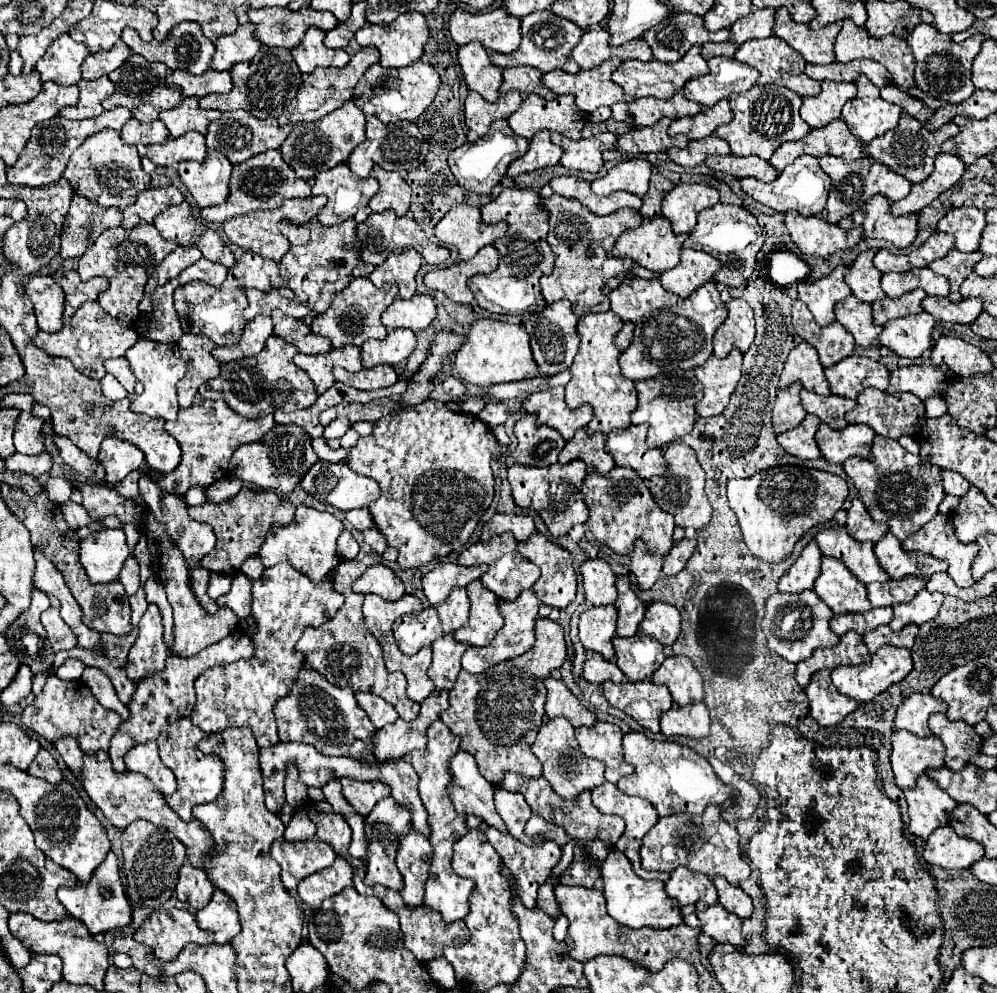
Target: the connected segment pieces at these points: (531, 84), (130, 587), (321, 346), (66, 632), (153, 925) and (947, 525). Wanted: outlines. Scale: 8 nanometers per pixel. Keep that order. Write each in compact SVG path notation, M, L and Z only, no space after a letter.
M519 66L519 68L505 68L503 70L503 84L499 88L501 94L511 92L511 90L519 90L523 94L537 94L545 100L553 100L555 94L543 86L541 82L541 72L537 68L529 68L529 66Z
M133 556L127 558L127 562L119 574L119 582L125 586L125 592L129 596L133 596L139 590L139 564Z
M275 310L271 314L271 318L275 324L275 336L293 344L299 352L303 352L303 354L325 354L331 350L329 340L315 336L303 320L291 318L291 316L283 314L281 310Z
M51 596L51 606L41 614L41 622L47 630L47 638L49 638L55 652L69 650L69 648L77 646L77 638L71 632L71 628L65 624L65 620L61 618L59 610L61 610L59 600L55 596Z
M169 910L169 912L155 912L151 914L133 934L133 940L149 946L157 958L165 960L165 962L171 962L177 958L177 954L181 952L181 948L189 942L193 944L213 944L213 934L209 934L207 930L201 930L197 926L197 920L195 920L195 914L187 912L187 910Z
M937 514L929 520L917 534L911 534L903 542L903 550L907 552L925 552L949 564L949 576L957 586L967 588L975 580L971 576L971 564L979 552L977 544L961 544L955 536L953 518L949 514Z

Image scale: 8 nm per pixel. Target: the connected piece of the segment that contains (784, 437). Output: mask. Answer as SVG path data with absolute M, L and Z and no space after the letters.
M807 414L807 418L801 422L801 426L779 434L777 442L791 456L797 456L797 458L803 458L803 460L815 460L815 458L821 456L817 442L815 442L815 432L817 432L819 424L821 424L821 420L817 416Z

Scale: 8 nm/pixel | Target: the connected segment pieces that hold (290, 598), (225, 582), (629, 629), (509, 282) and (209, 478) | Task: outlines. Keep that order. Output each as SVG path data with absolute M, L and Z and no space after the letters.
M281 562L267 568L263 578L253 582L253 656L229 666L205 670L195 682L197 702L189 720L207 734L229 726L249 726L259 748L277 744L279 737L273 707L277 700L289 694L299 670L305 666L305 654L299 652L295 644L307 626L319 628L337 614L341 604L343 598L339 592L313 586L305 574L293 570L289 564Z
M213 572L213 574L211 574L211 580L209 580L209 590L207 590L207 594L209 594L213 600L217 600L217 598L223 596L223 594L227 594L229 588L231 588L231 578L233 578L233 576L229 576L229 574Z
M617 576L617 600L615 606L619 610L619 618L617 618L617 636L635 636L637 634L637 626L643 620L645 614L645 604L633 594L631 586L629 586L629 578L627 576Z
M505 188L495 200L491 200L481 208L483 220L491 224L505 220L509 224L507 234L493 242L493 246L501 256L497 270L487 276L483 274L473 276L467 282L467 286L475 294L477 304L487 312L517 316L517 314L533 314L545 308L545 300L541 298L541 292L539 292L539 278L553 270L555 254L545 240L549 230L547 226L549 216L545 214L545 210L537 206L539 200L541 200L541 194L535 190Z
M197 394L189 410L179 410L177 420L165 422L165 430L179 442L183 456L173 472L159 474L155 482L169 494L185 494L193 486L211 486L213 482L227 474L229 460L241 444L261 440L271 428L273 428L271 414L259 420L249 420L233 412L223 400L207 400Z

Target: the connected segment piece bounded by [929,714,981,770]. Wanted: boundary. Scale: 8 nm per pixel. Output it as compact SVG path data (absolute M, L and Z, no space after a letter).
M933 714L929 718L929 730L945 744L945 766L951 770L961 770L961 766L965 766L979 752L981 736L965 722L949 722L945 714Z

